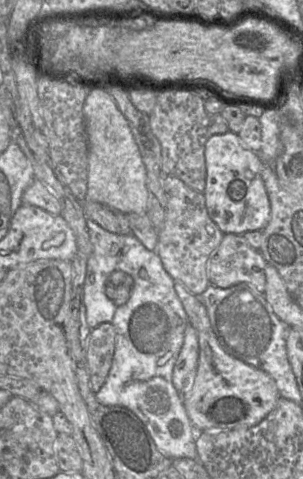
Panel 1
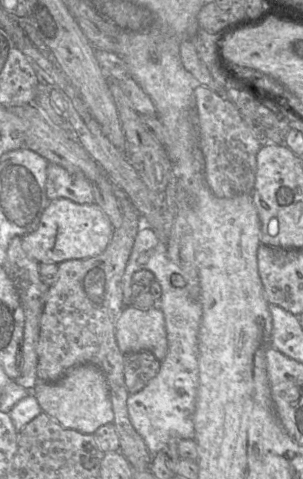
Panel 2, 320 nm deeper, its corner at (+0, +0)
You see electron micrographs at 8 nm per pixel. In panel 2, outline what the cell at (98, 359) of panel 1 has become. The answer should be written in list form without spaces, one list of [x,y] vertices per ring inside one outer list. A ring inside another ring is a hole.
[[[150,352],[125,354],[124,381],[129,393],[143,389],[157,375],[160,366],[161,361]]]

